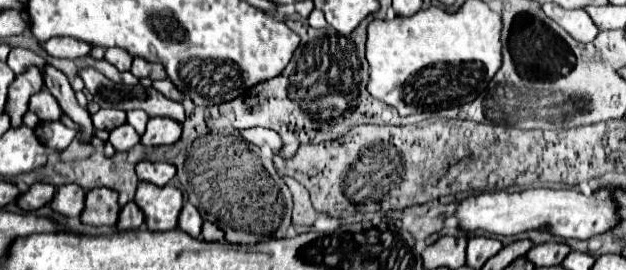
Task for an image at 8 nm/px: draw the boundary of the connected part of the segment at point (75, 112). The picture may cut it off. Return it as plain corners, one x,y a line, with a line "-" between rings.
45,65
43,67
43,79
45,79
45,89
49,89
49,93
59,101
61,109
81,125
81,131
79,131
79,139
83,137
91,137
93,135
93,123
91,123
91,117
85,109
79,107
77,99
75,99
75,91
69,83
69,79
55,67
51,65

